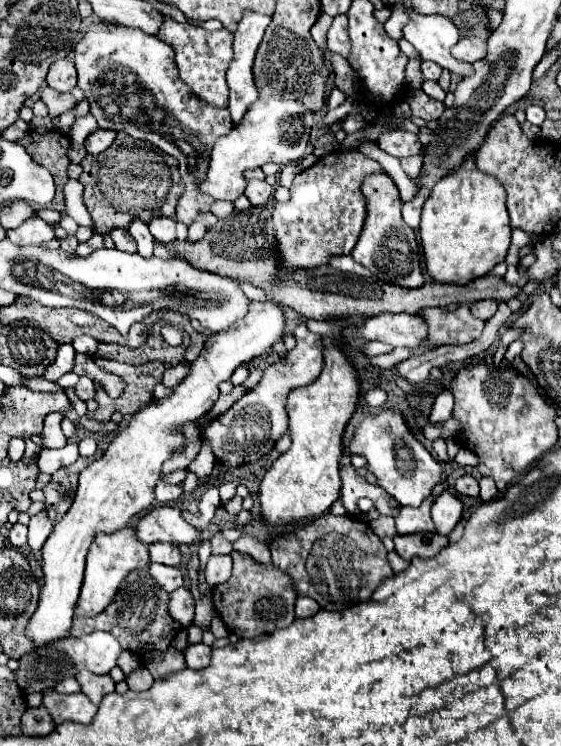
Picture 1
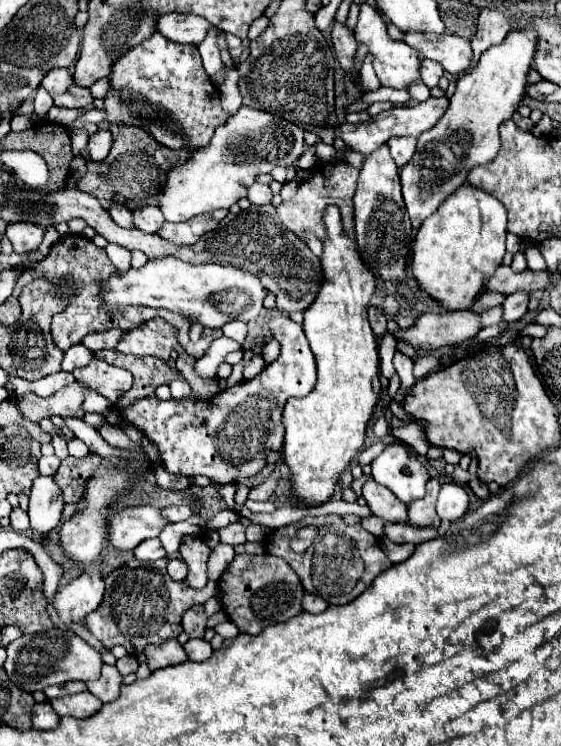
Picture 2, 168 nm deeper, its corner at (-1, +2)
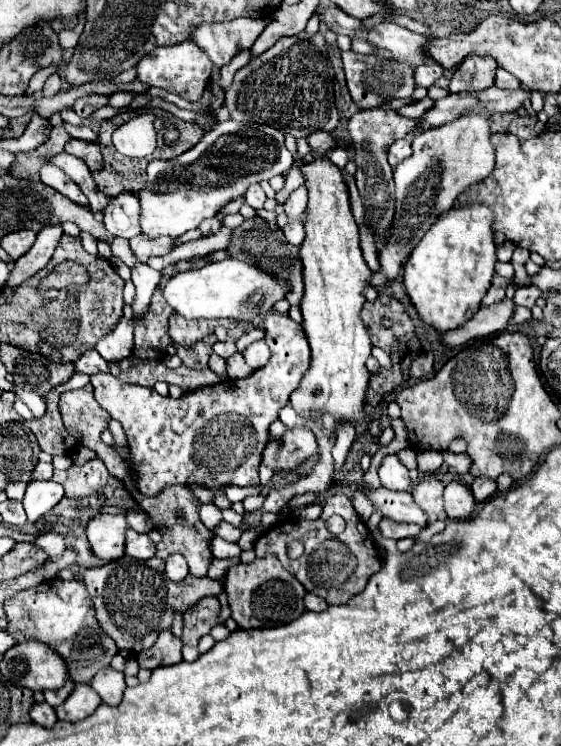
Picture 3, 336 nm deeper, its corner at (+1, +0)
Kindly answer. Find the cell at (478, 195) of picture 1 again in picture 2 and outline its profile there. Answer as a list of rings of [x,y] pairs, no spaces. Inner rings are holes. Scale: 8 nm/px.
[[[464,183],[418,229],[412,271],[420,287],[444,307],[468,309],[506,255],[506,207],[490,193]]]

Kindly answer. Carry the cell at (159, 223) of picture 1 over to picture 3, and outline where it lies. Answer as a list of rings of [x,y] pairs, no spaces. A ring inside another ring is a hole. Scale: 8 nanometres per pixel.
[[[122,193],[118,197],[112,197],[110,205],[106,205],[104,227],[112,235],[118,235],[124,239],[132,239],[140,235],[138,219],[140,219],[140,203],[138,203],[138,197],[132,193]]]

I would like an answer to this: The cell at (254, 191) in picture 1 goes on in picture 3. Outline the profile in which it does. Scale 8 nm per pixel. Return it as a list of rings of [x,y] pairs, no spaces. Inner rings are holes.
[[[250,185],[246,189],[246,195],[244,195],[246,203],[252,207],[252,209],[262,209],[264,207],[264,201],[266,201],[266,193],[262,191],[260,185]]]

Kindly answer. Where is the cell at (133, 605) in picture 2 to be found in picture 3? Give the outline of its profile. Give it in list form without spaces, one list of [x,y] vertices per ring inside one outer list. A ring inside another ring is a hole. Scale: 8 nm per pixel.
[[[124,555],[118,561],[106,563],[102,567],[92,567],[84,573],[84,585],[92,597],[96,617],[104,633],[108,633],[120,649],[130,649],[136,653],[150,649],[158,633],[172,627],[174,609],[184,613],[198,599],[222,593],[220,581],[210,577],[188,575],[180,583],[170,581],[164,573],[164,561],[156,555],[146,561],[134,561],[132,557]]]

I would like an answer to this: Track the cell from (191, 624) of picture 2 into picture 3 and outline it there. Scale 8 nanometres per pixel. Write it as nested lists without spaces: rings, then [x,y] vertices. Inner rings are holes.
[[[204,597],[196,605],[192,605],[184,613],[184,631],[182,631],[182,643],[184,645],[198,645],[198,639],[214,625],[220,623],[220,603],[218,597]]]

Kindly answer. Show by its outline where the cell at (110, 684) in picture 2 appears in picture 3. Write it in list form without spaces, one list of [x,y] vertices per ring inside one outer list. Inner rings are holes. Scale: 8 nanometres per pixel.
[[[106,667],[106,669],[96,673],[90,687],[102,697],[102,701],[106,705],[118,705],[122,701],[122,693],[126,689],[124,673],[114,671],[112,667]]]

